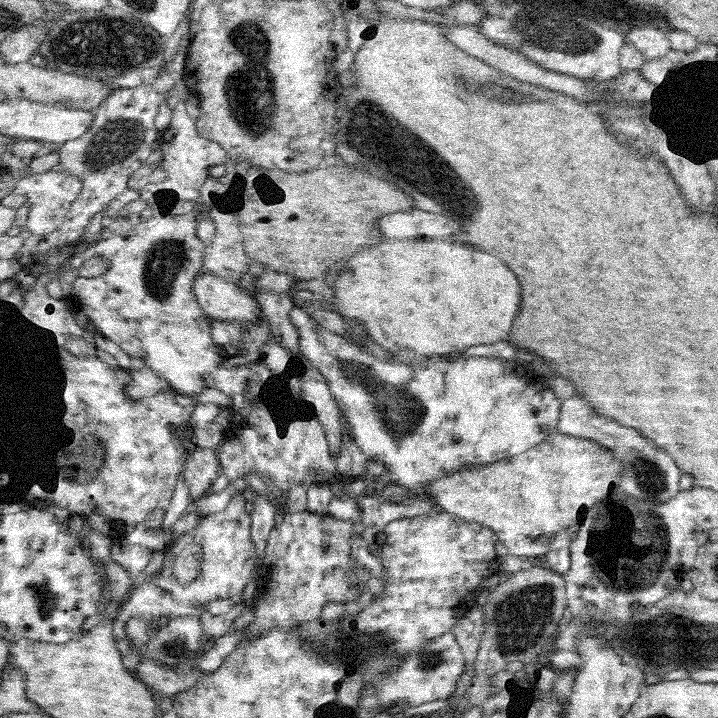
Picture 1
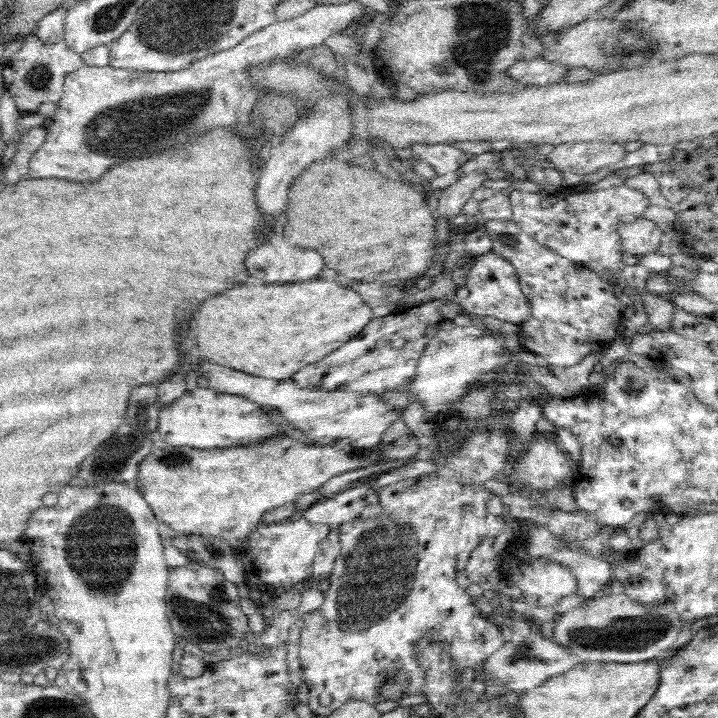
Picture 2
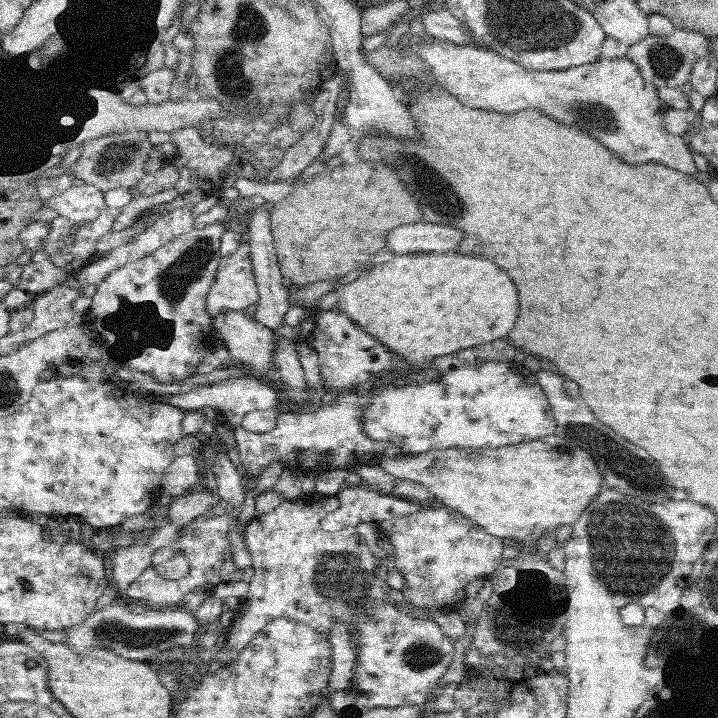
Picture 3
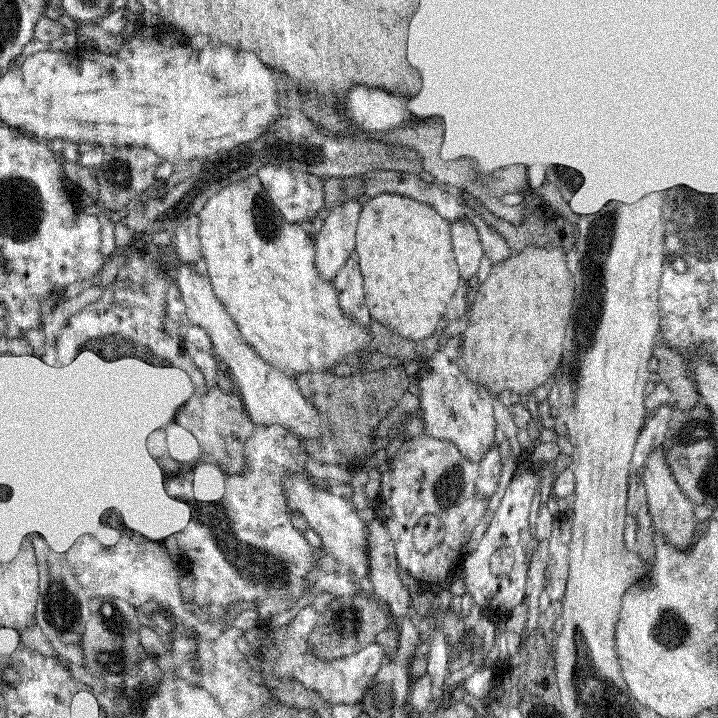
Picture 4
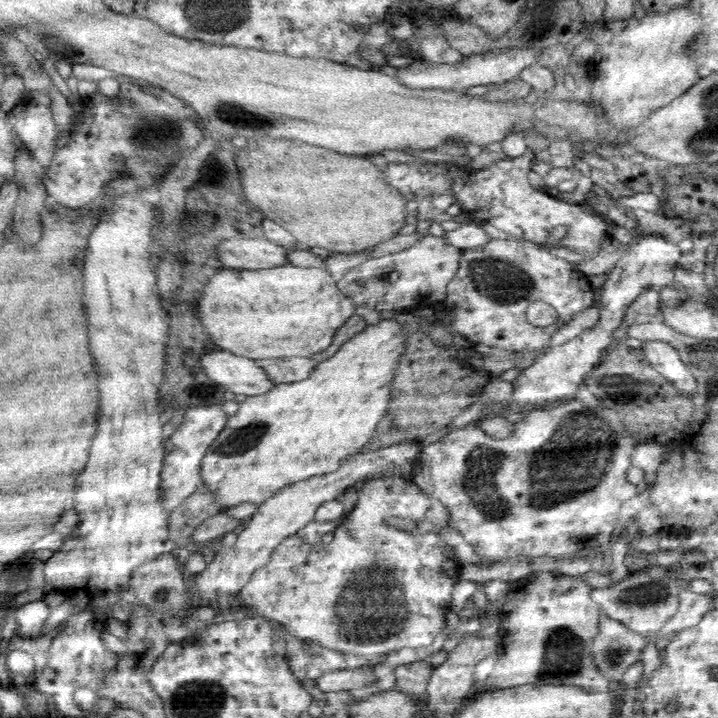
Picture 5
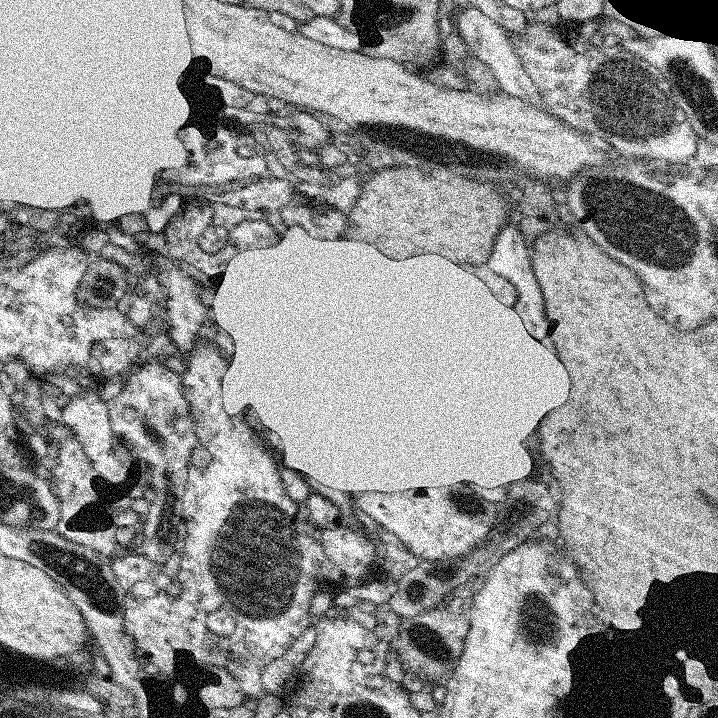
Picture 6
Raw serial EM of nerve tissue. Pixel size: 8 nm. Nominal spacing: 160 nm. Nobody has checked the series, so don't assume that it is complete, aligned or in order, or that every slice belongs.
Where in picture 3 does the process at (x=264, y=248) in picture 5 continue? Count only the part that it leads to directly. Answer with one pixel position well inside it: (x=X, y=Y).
(x=436, y=237)

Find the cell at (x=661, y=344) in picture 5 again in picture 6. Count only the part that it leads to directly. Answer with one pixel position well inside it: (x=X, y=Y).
(x=16, y=313)

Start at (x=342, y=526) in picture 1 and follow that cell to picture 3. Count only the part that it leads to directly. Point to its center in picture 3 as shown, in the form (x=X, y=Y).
(x=314, y=577)

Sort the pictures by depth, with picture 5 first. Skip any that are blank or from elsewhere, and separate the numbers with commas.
5, 4, 6, 2, 3, 1

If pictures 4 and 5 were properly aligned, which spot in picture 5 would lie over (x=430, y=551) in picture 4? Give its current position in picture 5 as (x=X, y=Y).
(x=559, y=304)

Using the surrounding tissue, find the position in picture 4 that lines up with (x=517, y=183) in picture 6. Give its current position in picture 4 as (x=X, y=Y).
(x=580, y=277)

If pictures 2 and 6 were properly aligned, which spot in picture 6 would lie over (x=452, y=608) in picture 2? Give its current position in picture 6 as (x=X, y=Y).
(x=168, y=559)

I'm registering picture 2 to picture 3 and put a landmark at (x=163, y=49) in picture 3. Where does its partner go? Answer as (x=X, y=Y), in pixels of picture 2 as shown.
(x=557, y=47)

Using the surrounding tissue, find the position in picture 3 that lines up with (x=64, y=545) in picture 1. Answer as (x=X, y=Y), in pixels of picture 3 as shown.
(x=52, y=550)

